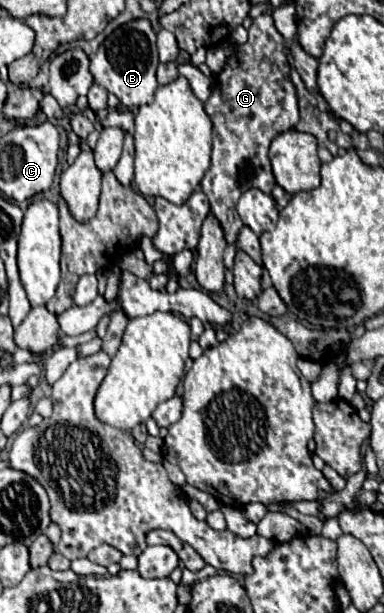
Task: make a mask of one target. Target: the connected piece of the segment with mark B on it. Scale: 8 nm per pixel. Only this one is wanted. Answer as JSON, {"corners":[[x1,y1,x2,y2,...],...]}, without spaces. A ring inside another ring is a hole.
{"corners":[[146,19,128,21,110,33,104,43,98,47,96,55,90,61,90,73,94,81,102,85,106,91,114,93,122,105,140,107,144,103,154,101,156,83,156,67,158,67,158,51,156,51,156,33]]}

